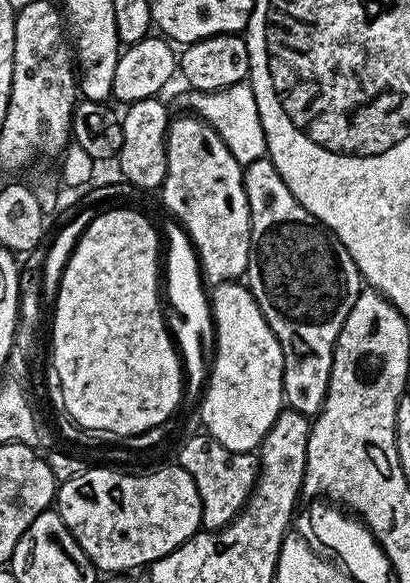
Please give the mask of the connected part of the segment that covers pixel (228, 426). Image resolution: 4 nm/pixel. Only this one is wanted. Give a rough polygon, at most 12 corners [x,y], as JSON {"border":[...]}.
{"border":[[252,291],[210,292],[207,435],[256,452],[285,407],[282,346]]}

